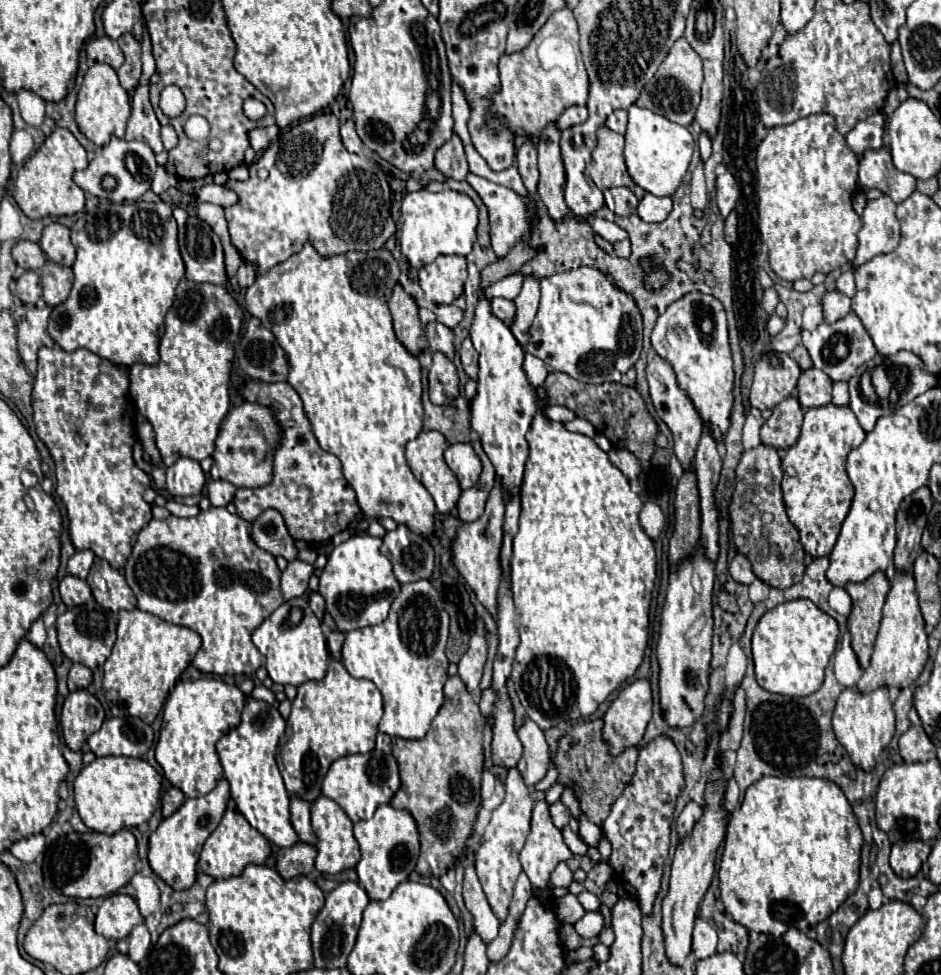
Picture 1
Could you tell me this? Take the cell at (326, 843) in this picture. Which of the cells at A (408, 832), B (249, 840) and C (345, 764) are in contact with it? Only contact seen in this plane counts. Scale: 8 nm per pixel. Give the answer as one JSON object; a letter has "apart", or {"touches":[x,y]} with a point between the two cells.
{"A":{"touches":[358,845]},"B":"apart","C":{"touches":[340,807]}}

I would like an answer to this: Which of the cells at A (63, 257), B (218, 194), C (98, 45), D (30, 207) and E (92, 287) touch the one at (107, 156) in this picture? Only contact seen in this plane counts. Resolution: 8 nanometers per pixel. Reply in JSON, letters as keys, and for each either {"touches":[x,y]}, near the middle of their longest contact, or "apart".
{"A":"apart","B":"apart","C":"apart","D":{"touches":[76,182]},"E":{"touches":[119,202]}}

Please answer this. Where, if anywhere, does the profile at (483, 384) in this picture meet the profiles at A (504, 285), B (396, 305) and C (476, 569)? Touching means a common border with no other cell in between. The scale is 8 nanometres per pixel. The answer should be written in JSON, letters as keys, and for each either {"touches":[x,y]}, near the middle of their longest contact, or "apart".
{"A":{"touches":[484,297]},"B":"apart","C":{"touches":[502,489]}}

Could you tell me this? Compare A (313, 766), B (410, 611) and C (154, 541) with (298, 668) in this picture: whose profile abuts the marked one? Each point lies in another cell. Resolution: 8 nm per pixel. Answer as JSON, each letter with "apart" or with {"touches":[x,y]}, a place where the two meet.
{"A":{"touches":[325,672]},"B":{"touches":[341,647]},"C":{"touches":[256,628]}}

